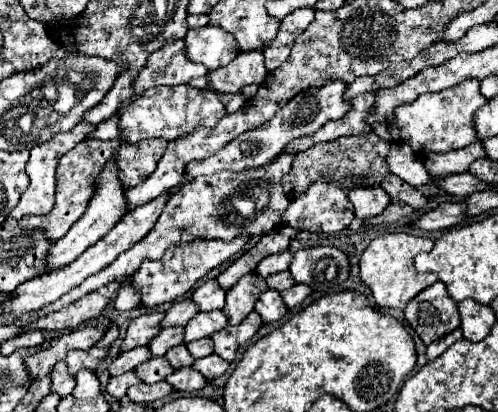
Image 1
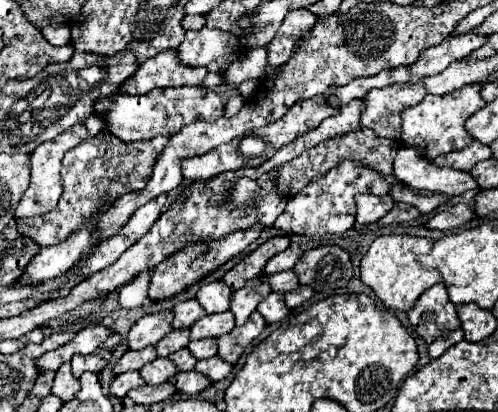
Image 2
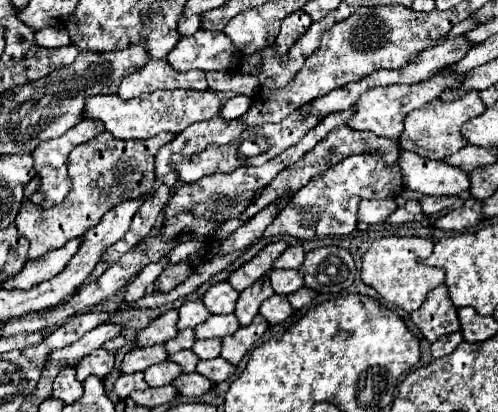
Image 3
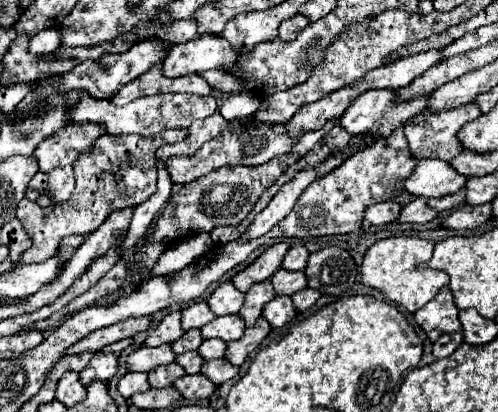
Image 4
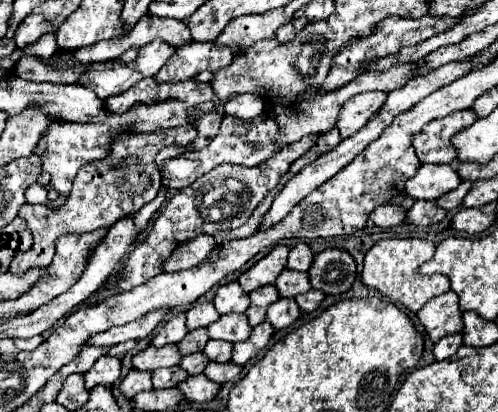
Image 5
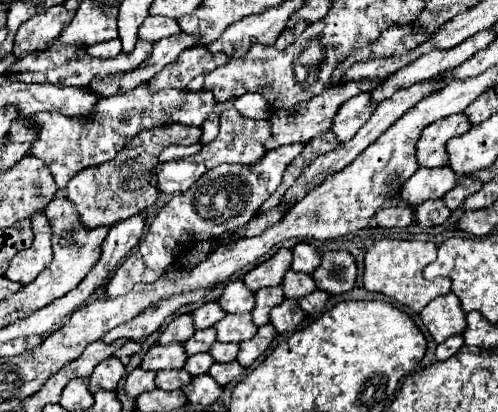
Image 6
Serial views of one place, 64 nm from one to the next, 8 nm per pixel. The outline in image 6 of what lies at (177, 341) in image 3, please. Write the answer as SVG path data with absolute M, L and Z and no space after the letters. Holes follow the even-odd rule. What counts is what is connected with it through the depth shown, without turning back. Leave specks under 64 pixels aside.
M208 328L208 330L196 330L196 334L184 342L184 350L188 356L192 354L198 354L198 352L208 352L210 346L214 344L216 340L216 332L214 328Z

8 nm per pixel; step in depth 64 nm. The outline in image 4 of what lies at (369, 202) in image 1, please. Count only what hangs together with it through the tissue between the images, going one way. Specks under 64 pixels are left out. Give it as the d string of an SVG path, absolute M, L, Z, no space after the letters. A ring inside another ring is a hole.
M386 200L386 202L376 202L372 206L366 208L364 212L364 220L370 222L370 224L376 224L376 226L382 226L382 224L390 224L398 218L398 212L400 212L400 204L392 202L392 200Z

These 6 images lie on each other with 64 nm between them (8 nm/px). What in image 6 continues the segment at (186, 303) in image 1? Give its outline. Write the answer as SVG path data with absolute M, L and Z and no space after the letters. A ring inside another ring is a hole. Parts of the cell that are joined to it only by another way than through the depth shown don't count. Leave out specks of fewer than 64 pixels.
M206 302L200 308L196 308L192 312L192 320L194 320L194 328L196 330L204 330L214 326L218 320L222 320L226 316L224 310L220 310L220 306L216 302Z

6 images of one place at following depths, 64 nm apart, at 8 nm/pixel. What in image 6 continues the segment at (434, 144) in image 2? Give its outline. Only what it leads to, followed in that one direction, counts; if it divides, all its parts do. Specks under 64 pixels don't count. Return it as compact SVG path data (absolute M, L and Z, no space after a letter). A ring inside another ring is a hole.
M452 114L442 120L436 120L434 124L426 126L422 130L422 136L416 144L416 158L420 166L434 168L434 166L446 166L448 164L448 152L446 142L452 136L460 136L470 130L470 122L466 114Z

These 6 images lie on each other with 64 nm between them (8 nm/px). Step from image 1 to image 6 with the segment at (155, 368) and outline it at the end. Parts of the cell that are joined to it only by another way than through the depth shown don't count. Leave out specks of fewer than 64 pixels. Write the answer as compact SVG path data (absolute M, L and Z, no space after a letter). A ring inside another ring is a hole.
M160 370L156 372L156 388L160 390L180 390L192 380L192 376L184 370Z

